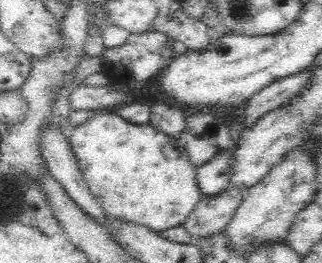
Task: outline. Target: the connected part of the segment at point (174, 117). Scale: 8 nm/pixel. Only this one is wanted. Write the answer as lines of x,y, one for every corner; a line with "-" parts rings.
153,104
150,108
149,125
159,131
166,132
169,136
179,137
182,131
190,128
187,109
179,110
177,106
163,106
163,104

